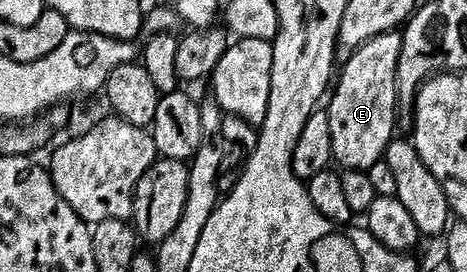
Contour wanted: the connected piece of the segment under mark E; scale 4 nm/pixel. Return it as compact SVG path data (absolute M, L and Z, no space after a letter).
M401 32L372 35L337 70L325 111L332 134L332 158L342 164L343 170L370 169L372 163L383 160L388 143L395 136L394 120L400 116L396 73L401 46Z

